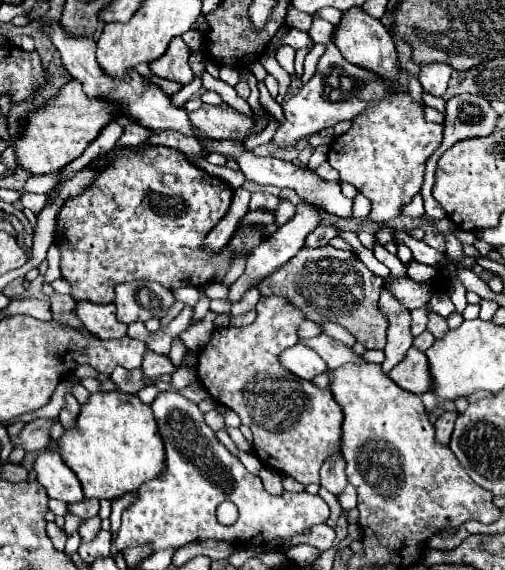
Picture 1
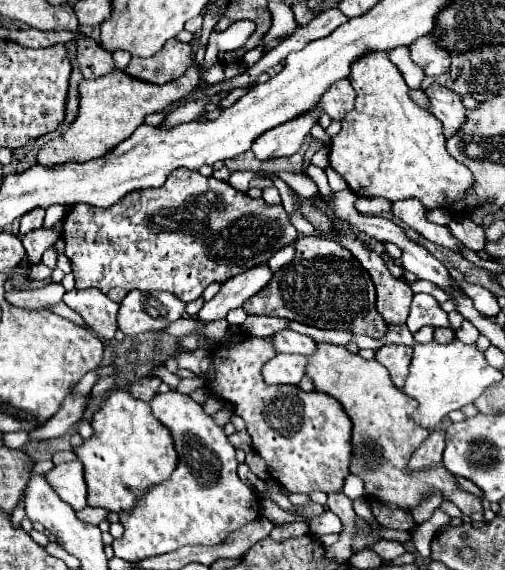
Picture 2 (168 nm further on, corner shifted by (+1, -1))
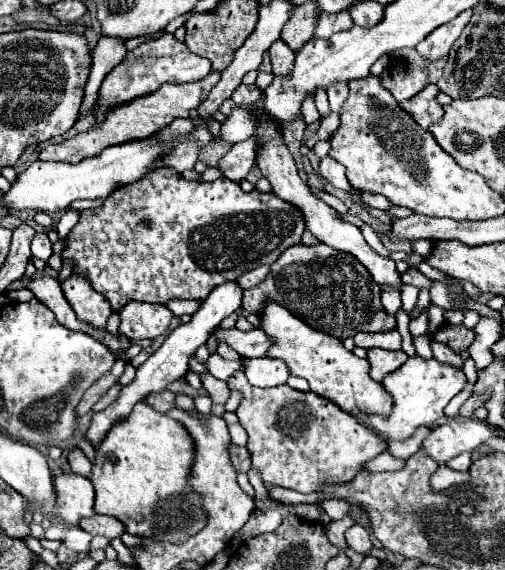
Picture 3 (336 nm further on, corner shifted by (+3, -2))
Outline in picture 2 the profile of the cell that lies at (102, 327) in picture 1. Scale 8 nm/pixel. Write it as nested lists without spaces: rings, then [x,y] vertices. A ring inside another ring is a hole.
[[[72,289],[62,301],[74,309],[100,339],[114,339],[114,333],[118,331],[118,303],[110,301],[104,293],[100,293],[100,289]]]

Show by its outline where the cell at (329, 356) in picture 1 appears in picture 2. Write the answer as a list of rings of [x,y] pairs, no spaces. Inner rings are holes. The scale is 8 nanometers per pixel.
[[[284,329],[284,331],[278,331],[276,335],[270,337],[272,343],[274,343],[274,351],[276,353],[300,353],[300,355],[310,355],[316,351],[316,341],[306,337],[306,335],[300,335],[296,331],[290,331],[290,329]]]

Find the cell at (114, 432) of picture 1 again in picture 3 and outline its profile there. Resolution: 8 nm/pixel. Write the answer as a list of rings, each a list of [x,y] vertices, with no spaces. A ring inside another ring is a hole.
[[[138,402],[134,410],[120,422],[116,422],[106,438],[96,448],[96,458],[90,472],[90,482],[96,490],[94,510],[96,514],[106,514],[118,518],[126,530],[134,536],[146,534],[146,538],[162,538],[162,542],[182,542],[202,530],[206,524],[206,514],[198,506],[198,496],[186,486],[186,478],[192,466],[192,442],[182,424],[174,422],[166,414],[156,412],[154,408]]]

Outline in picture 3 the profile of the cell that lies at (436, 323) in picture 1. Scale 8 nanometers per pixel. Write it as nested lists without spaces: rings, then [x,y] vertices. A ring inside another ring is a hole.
[[[432,340],[432,354],[434,358],[440,358],[440,362],[454,362],[454,366],[462,366],[462,358],[460,354],[456,354],[448,344],[444,342],[438,342],[438,340]]]

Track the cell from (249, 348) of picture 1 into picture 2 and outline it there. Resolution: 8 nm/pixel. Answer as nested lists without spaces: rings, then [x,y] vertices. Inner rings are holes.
[[[244,337],[236,347],[218,347],[212,355],[212,365],[206,373],[210,381],[210,391],[218,399],[232,403],[234,413],[246,421],[248,435],[252,437],[252,447],[266,461],[270,477],[284,485],[290,493],[310,495],[314,491],[342,491],[352,455],[352,421],[342,405],[334,397],[320,391],[304,393],[300,387],[294,385],[266,385],[260,369],[268,359],[276,355],[270,339]]]

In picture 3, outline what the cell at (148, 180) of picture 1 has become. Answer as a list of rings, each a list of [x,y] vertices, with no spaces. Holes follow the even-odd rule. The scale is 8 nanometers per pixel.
[[[162,168],[150,174],[150,178],[134,182],[134,186],[114,190],[100,208],[82,210],[78,224],[64,240],[62,260],[74,262],[72,272],[88,278],[92,288],[112,304],[114,312],[118,312],[130,300],[160,304],[176,298],[204,300],[214,286],[232,282],[262,264],[274,264],[286,248],[300,244],[304,230],[306,224],[302,222],[302,214],[274,192],[260,194],[252,190],[246,194],[240,184],[230,180],[194,182],[184,180],[174,168]]]

